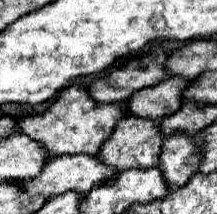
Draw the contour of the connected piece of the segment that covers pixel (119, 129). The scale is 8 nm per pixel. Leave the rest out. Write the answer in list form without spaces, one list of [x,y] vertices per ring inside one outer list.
[[[128,114],[128,116],[122,116],[122,120],[114,126],[114,132],[102,144],[102,148],[98,150],[98,154],[94,158],[98,158],[106,166],[114,166],[118,172],[124,172],[126,168],[152,168],[158,164],[162,138],[164,138],[164,134],[160,132],[158,122]]]

